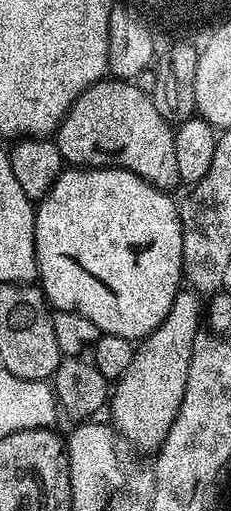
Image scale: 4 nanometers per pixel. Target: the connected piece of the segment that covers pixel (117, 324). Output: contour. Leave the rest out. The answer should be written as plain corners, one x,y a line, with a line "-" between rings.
65,167
54,181
52,189
45,194
43,200
35,205
36,229
36,261
38,262
38,284
49,305
57,312
77,312
82,318
90,318
94,326
100,328
101,333
118,334
118,338
126,338
139,342
149,336
170,314
170,306
174,306
174,298
182,290
182,277
184,275
184,259
182,258
182,224
180,223
180,209
177,201
172,201
169,193
150,186
138,174
121,168
77,168

